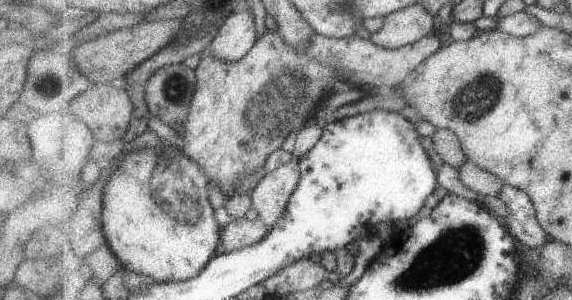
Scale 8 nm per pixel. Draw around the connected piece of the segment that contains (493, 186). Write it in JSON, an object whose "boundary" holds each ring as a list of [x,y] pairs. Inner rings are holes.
{"boundary":[[[471,160],[457,170],[460,173],[459,178],[467,188],[485,196],[499,197],[507,186],[500,176],[481,168],[481,165]]]}

